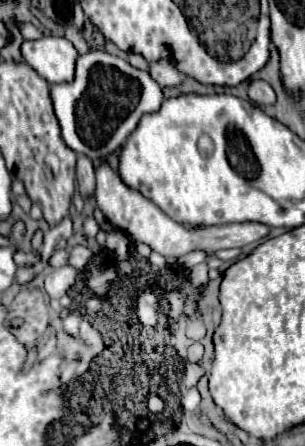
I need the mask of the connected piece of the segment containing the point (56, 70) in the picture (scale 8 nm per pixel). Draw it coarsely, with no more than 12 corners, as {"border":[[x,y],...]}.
{"border":[[67,38],[21,46],[25,62],[49,84],[73,82],[79,52]]}

